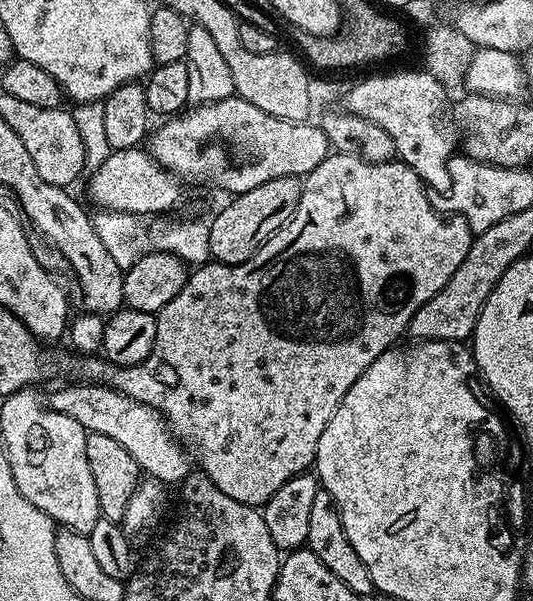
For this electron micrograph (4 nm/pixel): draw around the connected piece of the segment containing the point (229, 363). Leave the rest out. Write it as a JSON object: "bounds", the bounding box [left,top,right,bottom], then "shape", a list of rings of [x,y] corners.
{"bounds":[81,152,474,508],"shape":[[[330,152],[310,174],[304,175],[301,184],[301,195],[299,196],[299,208],[295,208],[295,216],[291,216],[291,220],[287,220],[287,224],[283,224],[283,228],[279,228],[279,232],[275,232],[268,238],[246,262],[228,266],[222,262],[210,260],[206,262],[205,265],[196,267],[196,269],[190,273],[188,280],[183,284],[183,288],[179,288],[179,296],[175,296],[175,300],[171,300],[171,304],[167,304],[162,310],[158,310],[156,313],[157,327],[155,328],[155,344],[151,348],[147,360],[143,360],[137,366],[115,366],[112,362],[106,362],[100,357],[89,356],[84,359],[85,363],[82,364],[81,370],[86,374],[84,377],[88,379],[90,383],[100,383],[113,387],[114,390],[118,390],[120,393],[133,397],[135,400],[141,401],[143,404],[158,410],[165,418],[165,421],[167,421],[170,430],[172,430],[176,437],[191,451],[192,457],[196,459],[196,461],[197,458],[201,461],[201,466],[199,466],[200,473],[206,474],[219,488],[219,492],[227,492],[227,496],[231,496],[231,500],[239,500],[239,504],[247,504],[248,506],[256,506],[258,508],[264,507],[265,502],[271,500],[271,496],[275,496],[275,492],[279,492],[279,488],[283,488],[283,484],[287,484],[287,480],[291,480],[295,476],[306,473],[306,471],[316,463],[319,436],[323,436],[323,428],[327,428],[331,416],[335,416],[335,408],[339,408],[343,396],[347,396],[347,388],[351,388],[351,384],[355,384],[359,380],[359,376],[363,376],[363,372],[367,372],[367,368],[371,368],[371,364],[384,350],[390,349],[390,347],[396,343],[393,341],[395,341],[401,333],[404,335],[406,331],[408,331],[409,321],[415,316],[419,308],[427,304],[427,302],[439,293],[443,286],[451,280],[452,276],[455,275],[456,269],[459,268],[464,257],[467,256],[474,237],[473,229],[465,223],[465,219],[456,216],[442,217],[425,183],[422,182],[420,176],[417,175],[407,163],[400,160],[371,163],[365,162],[364,159],[359,158],[357,155]]]}

